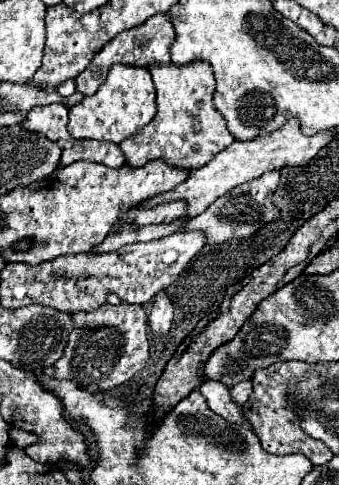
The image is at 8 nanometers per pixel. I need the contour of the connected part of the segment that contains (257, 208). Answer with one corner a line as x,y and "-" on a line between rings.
265,171
263,177
251,179
243,185
231,189
227,195
223,195
215,203
211,203
201,215
189,219
185,229
203,231
207,235
207,243
213,243
213,245
225,243
227,239
233,239
233,237
239,237
239,239
251,237
261,225
279,217
279,209
271,203
271,195
277,189
279,179
281,179
279,171

